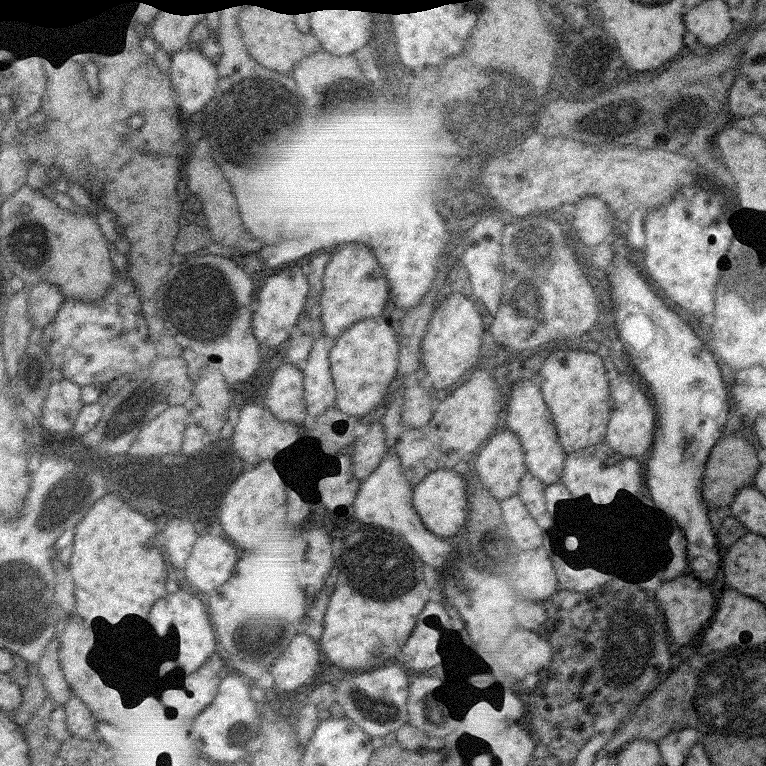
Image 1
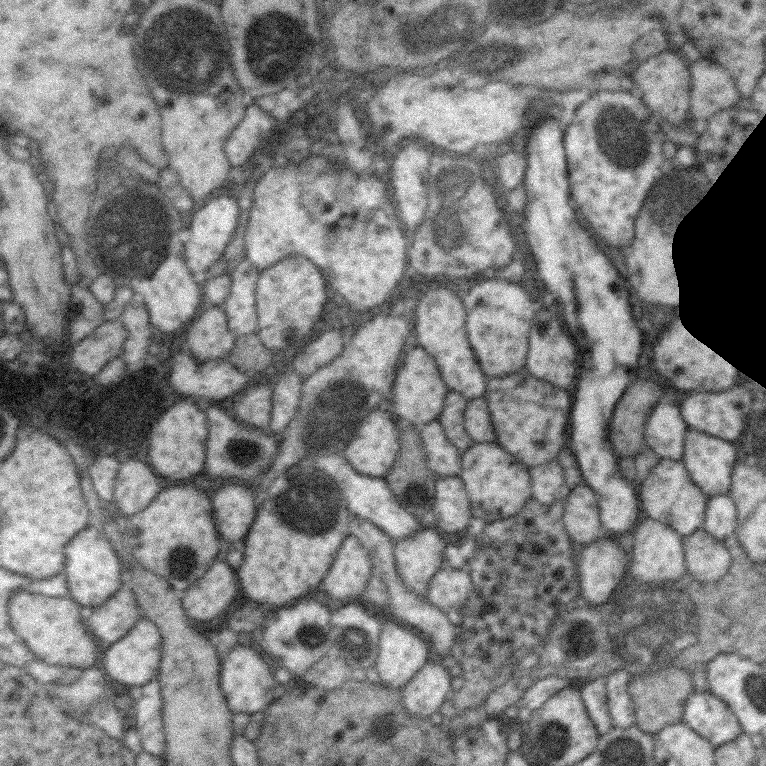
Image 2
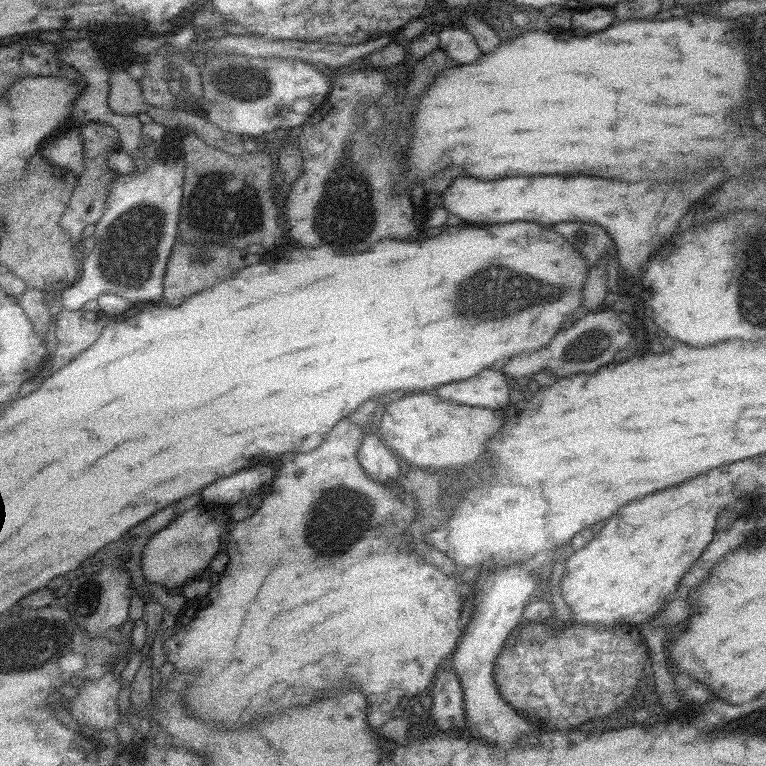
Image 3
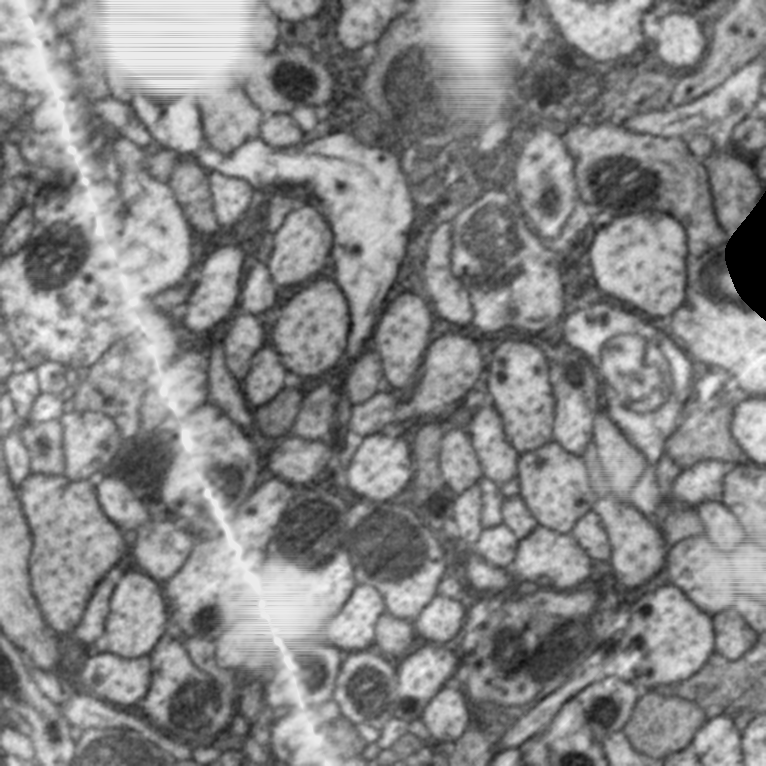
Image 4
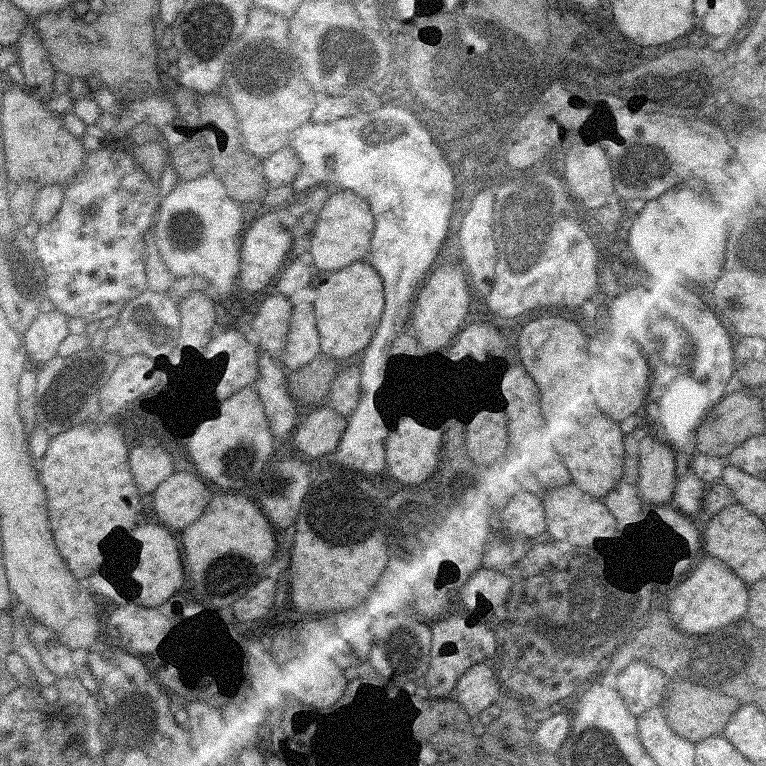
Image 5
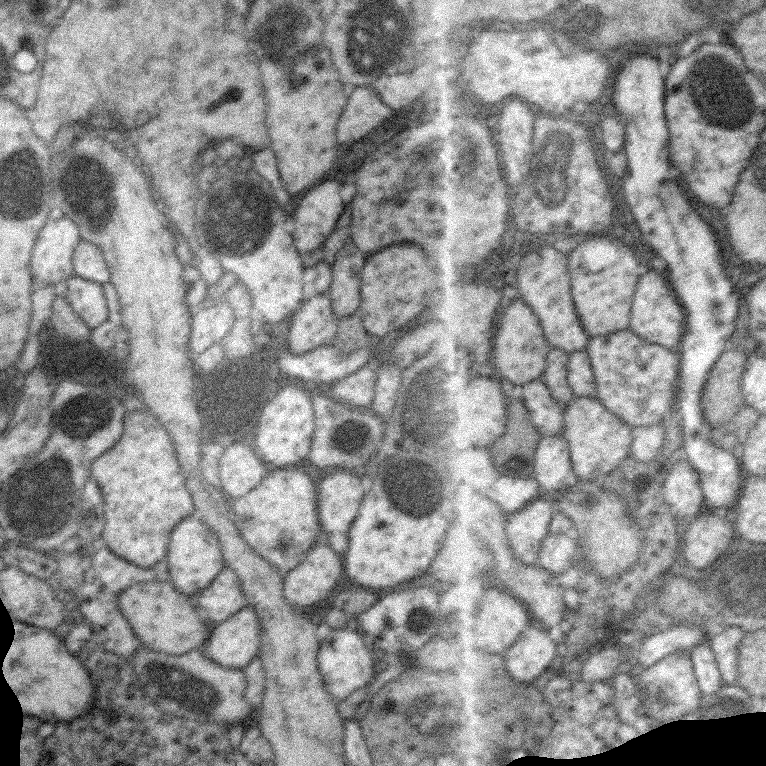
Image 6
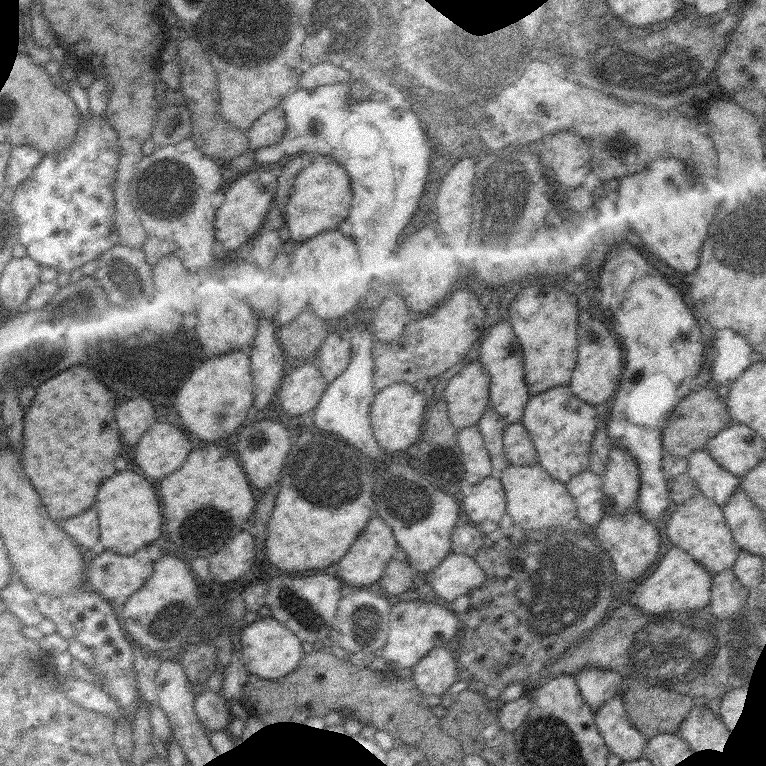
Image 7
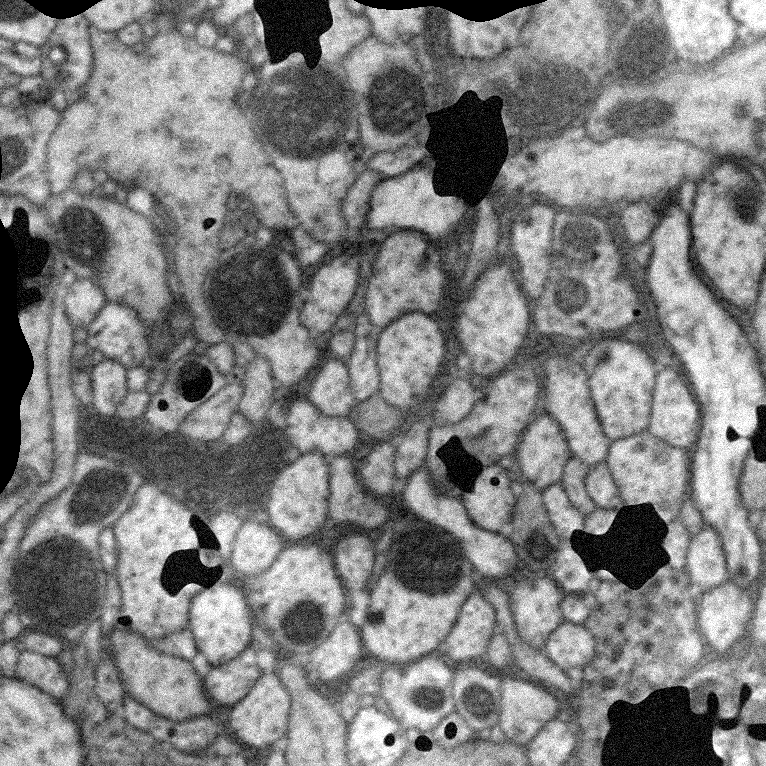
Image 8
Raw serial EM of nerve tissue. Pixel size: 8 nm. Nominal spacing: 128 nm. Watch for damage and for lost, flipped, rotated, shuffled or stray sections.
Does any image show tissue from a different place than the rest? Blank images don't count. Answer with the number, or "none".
3

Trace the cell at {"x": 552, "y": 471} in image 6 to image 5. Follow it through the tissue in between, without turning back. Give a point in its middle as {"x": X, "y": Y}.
{"x": 527, "y": 516}

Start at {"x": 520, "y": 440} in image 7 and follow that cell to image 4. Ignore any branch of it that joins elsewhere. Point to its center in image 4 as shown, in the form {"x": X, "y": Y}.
{"x": 516, "y": 514}

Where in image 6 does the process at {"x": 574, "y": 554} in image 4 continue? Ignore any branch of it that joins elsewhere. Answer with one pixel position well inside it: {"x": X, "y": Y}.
{"x": 599, "y": 442}

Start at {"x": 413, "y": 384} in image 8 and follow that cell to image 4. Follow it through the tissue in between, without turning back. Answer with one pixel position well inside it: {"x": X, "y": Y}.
{"x": 312, "y": 334}

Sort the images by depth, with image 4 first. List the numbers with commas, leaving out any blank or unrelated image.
4, 5, 7, 1, 8, 2, 6

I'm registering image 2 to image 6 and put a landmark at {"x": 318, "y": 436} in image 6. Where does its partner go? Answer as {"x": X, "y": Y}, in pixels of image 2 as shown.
{"x": 214, "y": 455}

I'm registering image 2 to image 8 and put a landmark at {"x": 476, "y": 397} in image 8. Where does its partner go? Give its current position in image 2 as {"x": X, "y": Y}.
{"x": 353, "y": 335}

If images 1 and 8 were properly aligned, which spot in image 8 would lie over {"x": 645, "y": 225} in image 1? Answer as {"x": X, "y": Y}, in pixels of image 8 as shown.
{"x": 692, "y": 217}

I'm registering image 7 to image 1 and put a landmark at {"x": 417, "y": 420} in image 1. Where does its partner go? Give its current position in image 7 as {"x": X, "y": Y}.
{"x": 387, "y": 338}

